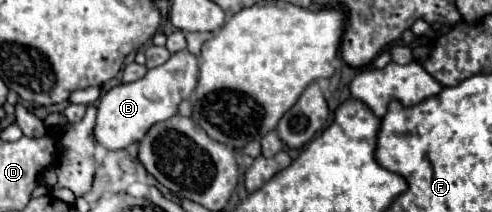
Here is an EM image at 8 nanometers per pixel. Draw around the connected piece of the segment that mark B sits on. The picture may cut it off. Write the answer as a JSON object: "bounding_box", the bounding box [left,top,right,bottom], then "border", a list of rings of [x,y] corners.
{"bounding_box":[93,50,197,150],"border":[[[183,50],[171,54],[171,58],[165,64],[147,70],[147,74],[137,82],[119,84],[107,90],[99,102],[99,116],[93,132],[95,140],[107,150],[121,150],[133,142],[139,142],[153,124],[169,120],[179,114],[179,104],[187,100],[197,86],[197,74],[197,56]]]}

